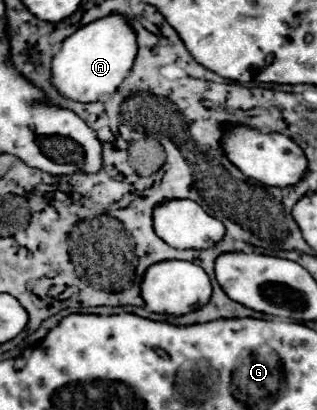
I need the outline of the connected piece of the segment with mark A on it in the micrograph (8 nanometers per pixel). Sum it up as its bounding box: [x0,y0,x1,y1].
[50,17,136,103]

